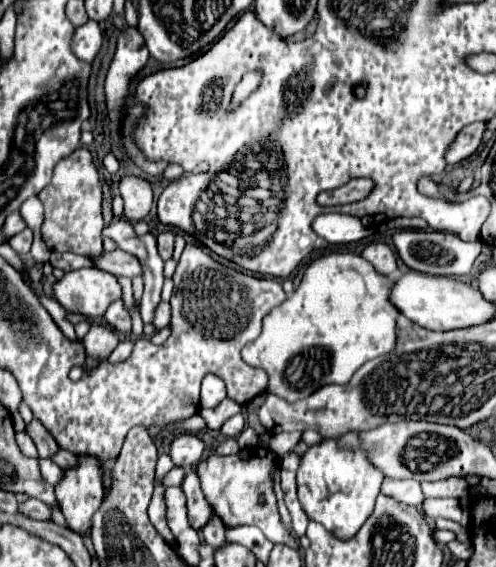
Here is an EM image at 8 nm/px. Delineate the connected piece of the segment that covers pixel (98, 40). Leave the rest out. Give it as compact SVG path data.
M88 20L84 26L76 28L74 40L72 40L72 50L74 54L84 60L84 62L92 62L96 58L96 54L102 48L102 30L98 26L98 22Z

